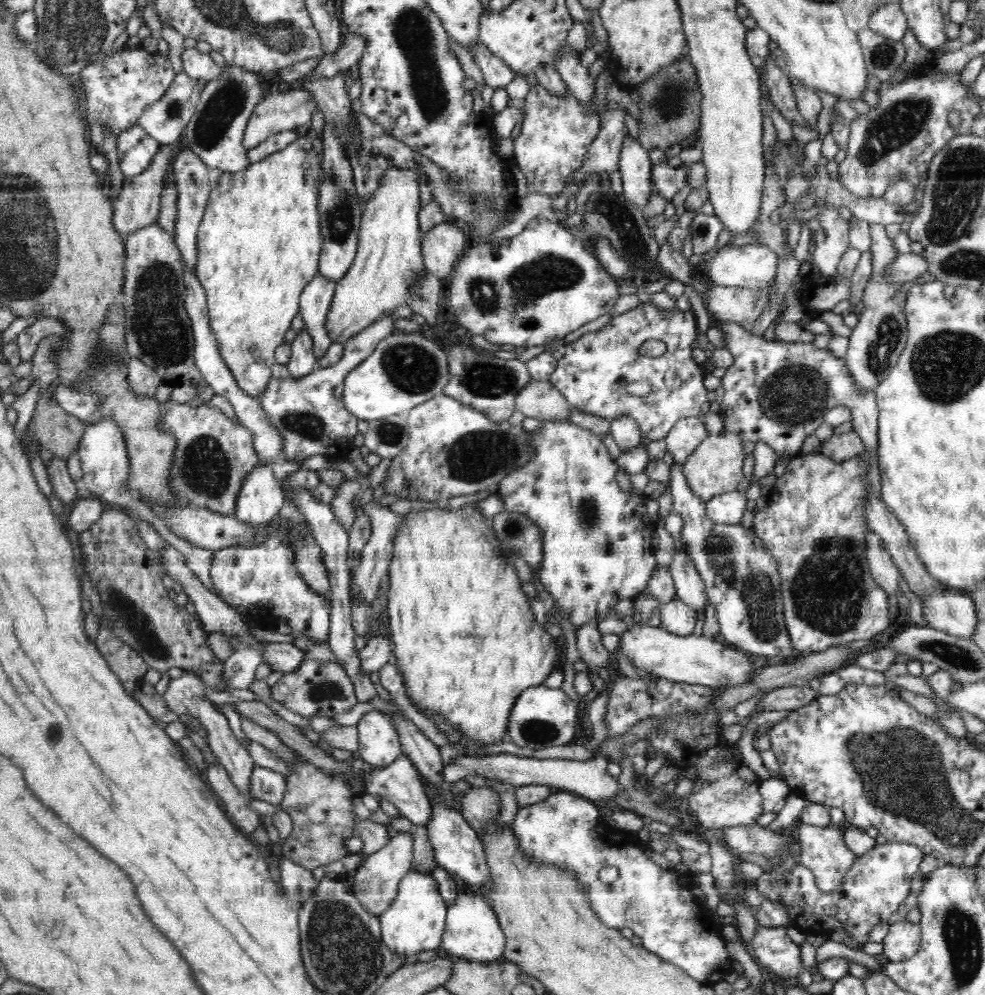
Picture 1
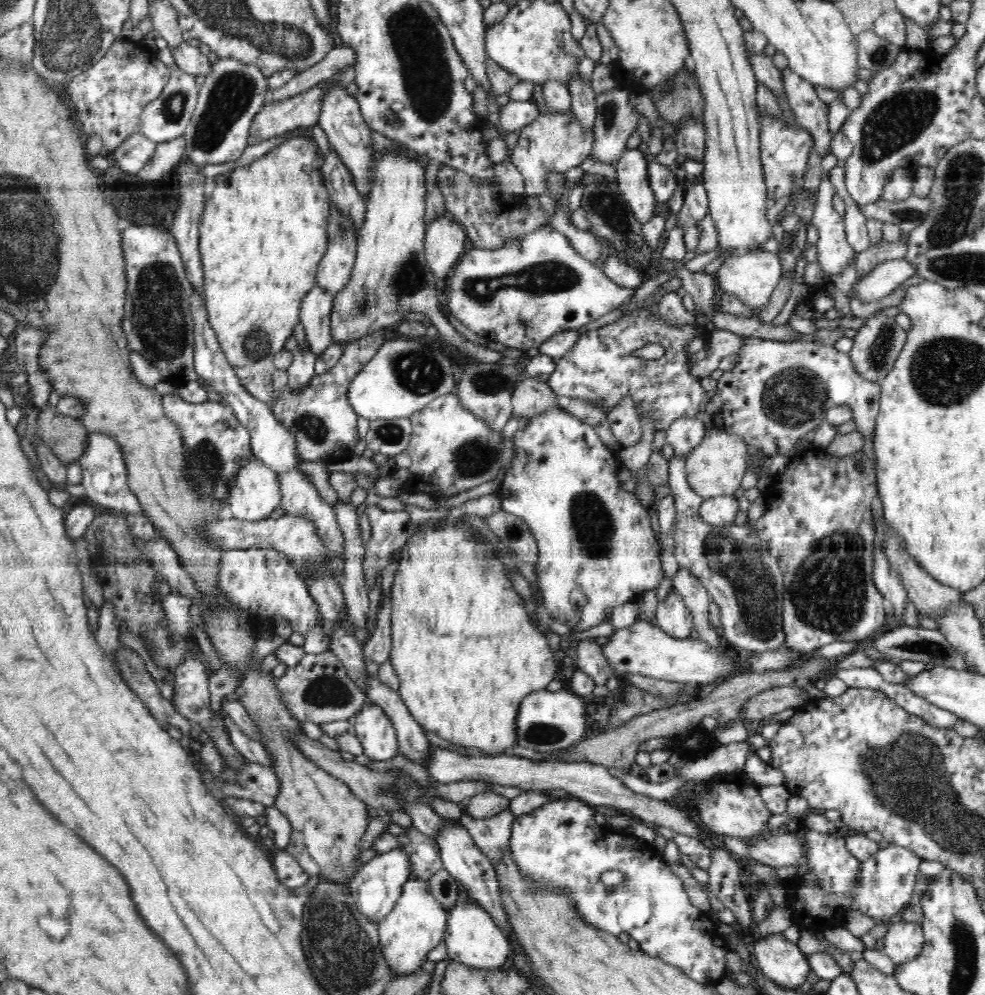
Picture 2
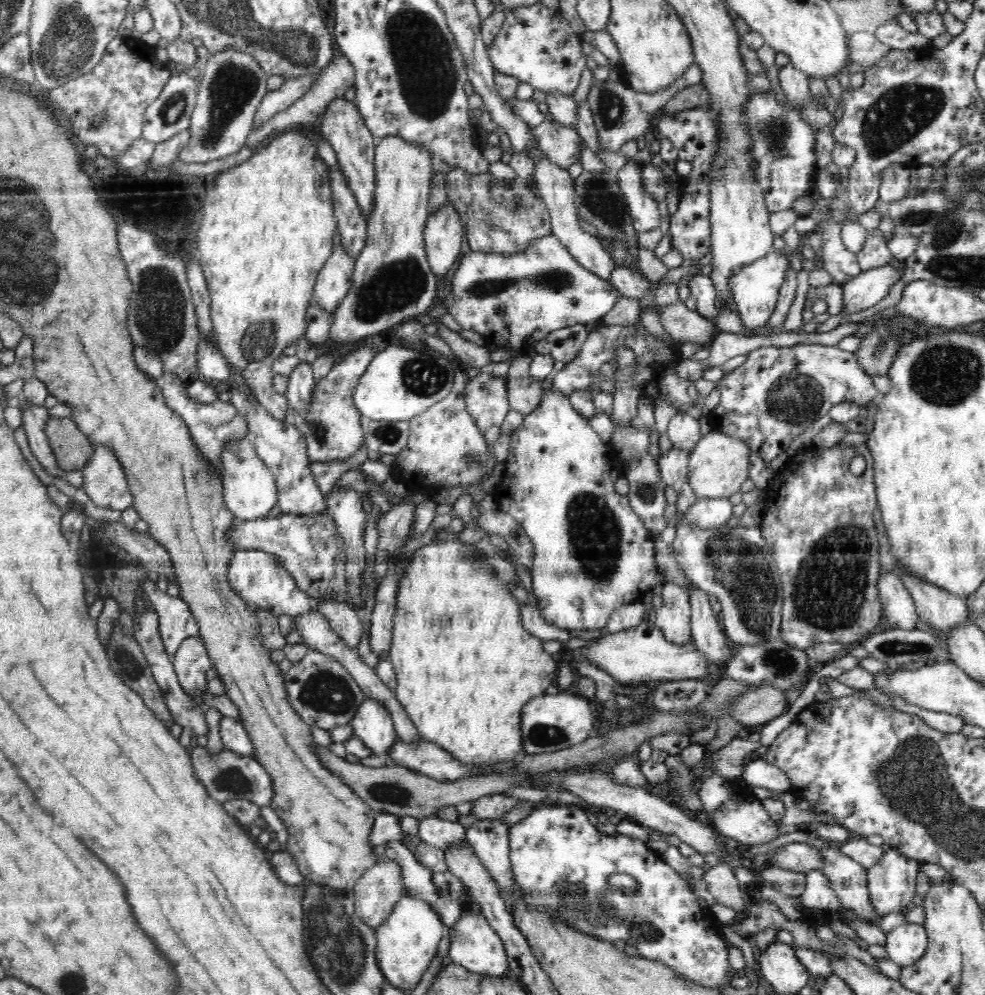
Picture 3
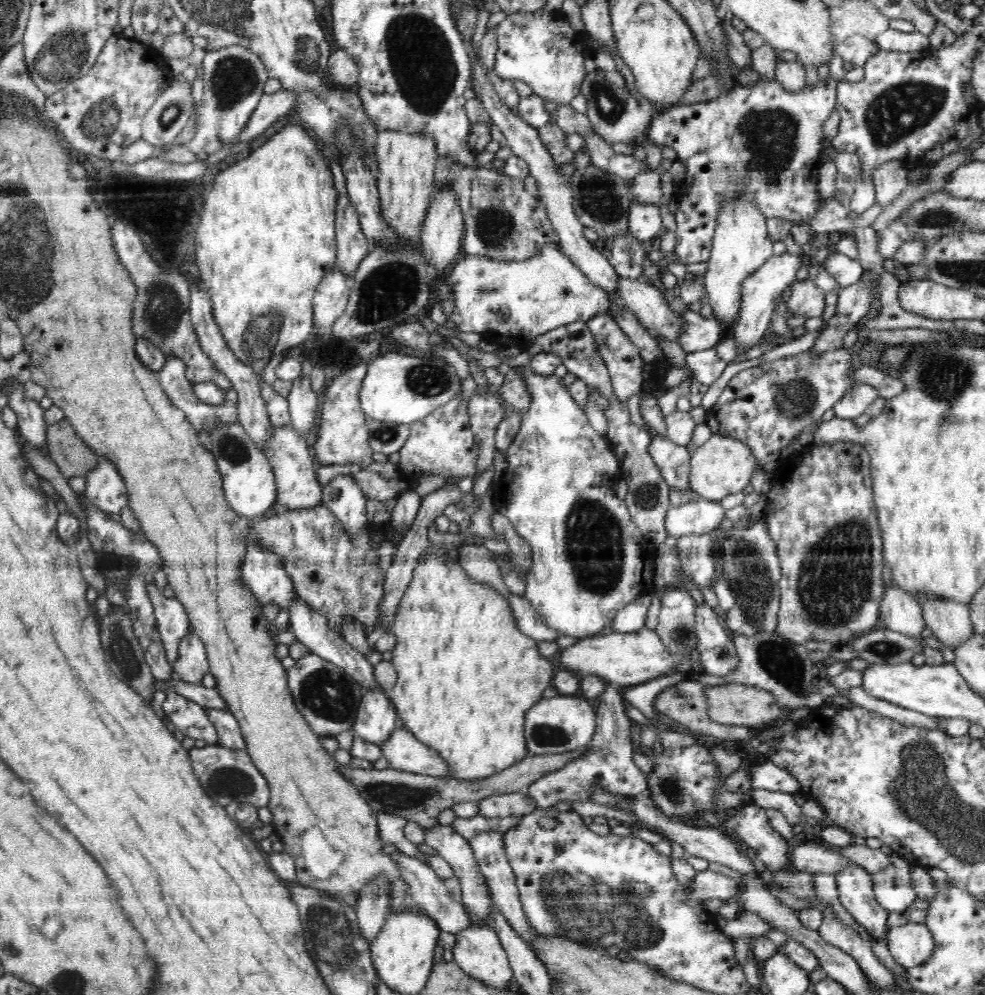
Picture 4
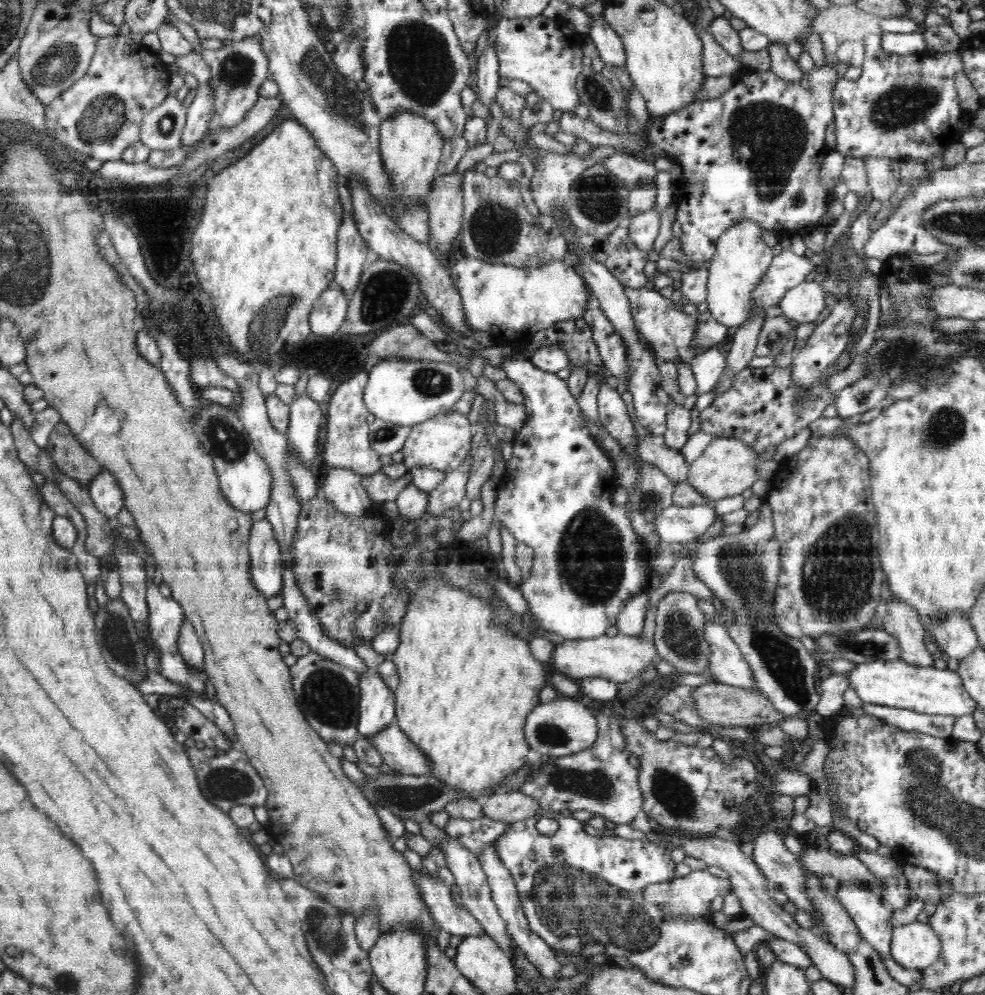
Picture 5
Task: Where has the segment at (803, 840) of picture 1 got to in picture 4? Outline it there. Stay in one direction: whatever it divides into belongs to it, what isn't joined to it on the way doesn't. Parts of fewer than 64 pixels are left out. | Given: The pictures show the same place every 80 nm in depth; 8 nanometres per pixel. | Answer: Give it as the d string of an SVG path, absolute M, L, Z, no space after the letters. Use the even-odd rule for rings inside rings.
M852 862L834 876L842 907L852 914L856 923L873 938L873 942L884 942L890 930L887 924L889 913L876 901L872 875Z

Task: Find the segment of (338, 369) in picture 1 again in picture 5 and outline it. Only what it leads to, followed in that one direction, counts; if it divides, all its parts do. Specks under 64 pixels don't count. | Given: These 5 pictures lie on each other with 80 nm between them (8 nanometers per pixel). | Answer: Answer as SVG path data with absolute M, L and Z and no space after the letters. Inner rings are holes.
M360 370L354 378L342 382L334 392L331 392L331 400L328 407L328 424L326 424L326 444L324 444L324 456L322 466L325 469L340 467L348 469L355 475L366 477L380 473L382 461L380 455L372 451L369 442L369 425L367 416L368 407L364 404L363 394L368 382L369 374Z

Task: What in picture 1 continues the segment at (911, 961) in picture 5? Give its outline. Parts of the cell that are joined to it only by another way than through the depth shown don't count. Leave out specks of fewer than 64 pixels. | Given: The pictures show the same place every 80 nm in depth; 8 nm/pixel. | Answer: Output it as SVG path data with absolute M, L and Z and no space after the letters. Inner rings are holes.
M896 922L890 926L888 935L883 939L883 955L894 963L909 960L920 950L921 937L919 924Z

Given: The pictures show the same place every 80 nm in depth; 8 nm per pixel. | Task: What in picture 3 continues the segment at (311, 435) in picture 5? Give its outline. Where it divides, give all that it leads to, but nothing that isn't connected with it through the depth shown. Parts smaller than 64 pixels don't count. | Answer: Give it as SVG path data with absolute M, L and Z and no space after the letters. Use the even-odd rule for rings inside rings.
M299 362L289 376L288 388L285 393L289 408L296 413L308 411L308 406L312 402L312 394L314 394L314 386L316 386L316 381L311 365Z

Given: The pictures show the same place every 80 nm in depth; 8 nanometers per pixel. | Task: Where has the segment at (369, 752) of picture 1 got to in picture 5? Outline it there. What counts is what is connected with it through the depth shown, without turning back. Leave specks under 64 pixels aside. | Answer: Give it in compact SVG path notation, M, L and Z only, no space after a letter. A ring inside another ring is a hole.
M375 668L359 677L360 700L358 716L358 733L370 738L379 730L384 730L396 720L395 694L384 683Z

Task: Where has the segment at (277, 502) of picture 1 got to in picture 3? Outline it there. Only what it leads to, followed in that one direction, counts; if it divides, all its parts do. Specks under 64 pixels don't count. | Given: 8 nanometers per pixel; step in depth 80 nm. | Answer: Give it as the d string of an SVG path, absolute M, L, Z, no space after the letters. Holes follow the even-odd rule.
M248 433L248 438L238 442L226 442L221 457L223 481L223 497L226 508L238 520L249 521L257 518L268 517L272 508L276 506L277 491L276 479L266 463L258 456L254 436Z

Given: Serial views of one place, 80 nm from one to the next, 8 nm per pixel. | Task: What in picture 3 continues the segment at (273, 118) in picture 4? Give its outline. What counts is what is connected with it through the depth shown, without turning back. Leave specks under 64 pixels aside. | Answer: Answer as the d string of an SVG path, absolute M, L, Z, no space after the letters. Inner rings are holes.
M321 69L312 77L291 79L276 90L269 91L259 104L253 120L253 128L262 128L272 116L278 114L278 112L282 112L282 110L286 110L292 106L298 98L302 98L312 84L316 82L316 78L322 74L322 70L324 69Z

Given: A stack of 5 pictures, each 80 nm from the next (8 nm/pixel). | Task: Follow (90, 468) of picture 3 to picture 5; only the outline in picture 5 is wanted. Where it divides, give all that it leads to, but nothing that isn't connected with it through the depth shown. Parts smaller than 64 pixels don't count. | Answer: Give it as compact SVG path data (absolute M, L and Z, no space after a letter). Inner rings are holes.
M103 469L88 489L97 511L104 516L108 518L116 516L123 509L122 489L118 487L118 481L110 472Z

